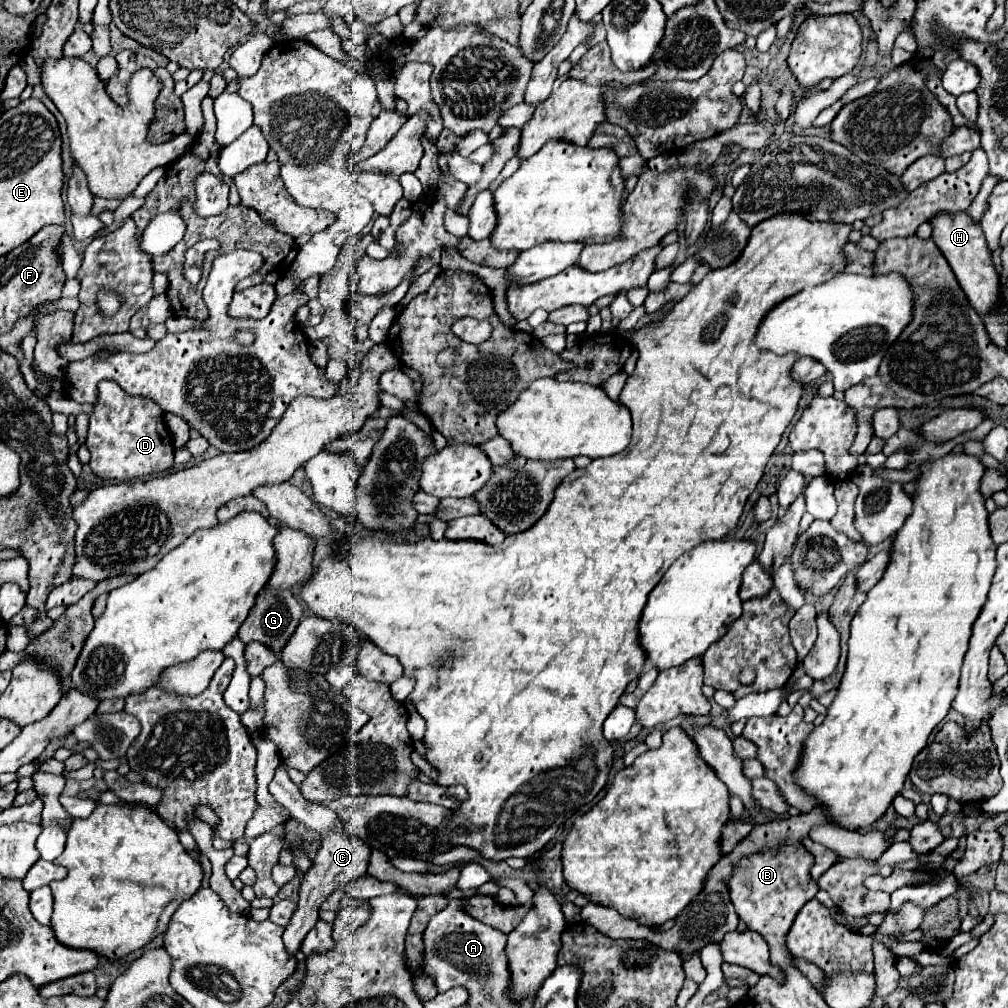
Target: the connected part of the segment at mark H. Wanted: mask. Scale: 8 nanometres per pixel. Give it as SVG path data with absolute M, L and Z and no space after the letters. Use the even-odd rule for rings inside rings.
M966 212L958 214L938 214L930 220L934 232L932 238L946 256L950 268L956 274L958 284L962 286L970 306L980 314L986 316L990 312L996 312L1000 308L1000 272L994 268L992 252L986 244L986 238L982 236L982 228L978 222L974 222Z

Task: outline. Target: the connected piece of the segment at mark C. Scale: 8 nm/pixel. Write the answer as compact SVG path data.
M280 762L280 766L276 768L276 774L270 782L270 794L276 798L278 804L282 804L292 818L296 818L298 822L302 822L304 826L308 826L310 830L318 832L322 836L320 840L320 848L318 854L314 858L314 868L306 872L306 878L300 886L300 900L298 900L298 908L290 918L290 924L284 930L284 946L288 956L296 956L296 952L300 950L300 944L306 936L306 932L310 928L314 928L314 924L318 922L318 908L324 902L324 898L334 892L336 888L340 888L346 882L354 882L360 876L366 874L368 868L368 860L370 860L370 852L372 848L368 844L364 844L362 840L350 836L348 832L342 832L342 820L338 820L338 814L332 808L326 808L320 802L312 802L306 800L302 796L302 792L298 792L298 786L290 780L288 772L286 772L286 764Z

